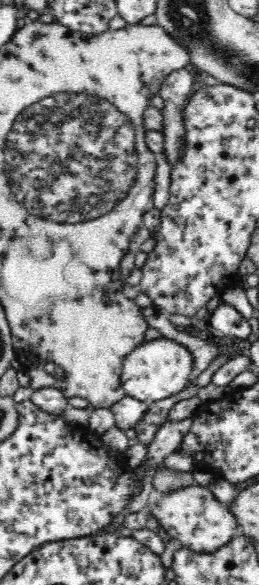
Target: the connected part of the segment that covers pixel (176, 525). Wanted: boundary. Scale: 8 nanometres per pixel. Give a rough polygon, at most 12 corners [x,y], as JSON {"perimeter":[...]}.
{"perimeter":[[210,488],[167,491],[149,506],[180,546],[216,551],[237,518]]}

